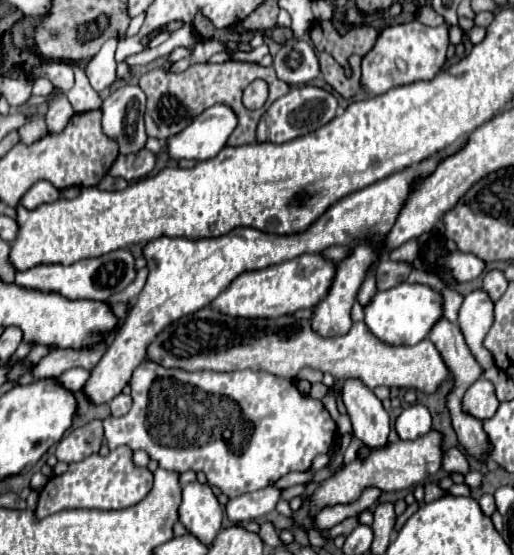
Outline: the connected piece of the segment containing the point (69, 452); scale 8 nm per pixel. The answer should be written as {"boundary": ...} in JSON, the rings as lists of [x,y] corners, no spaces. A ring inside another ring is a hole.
{"boundary":[[[91,421],[79,429],[69,431],[55,449],[55,455],[63,463],[83,461],[85,457],[99,453],[103,441],[103,425],[101,421]]]}

